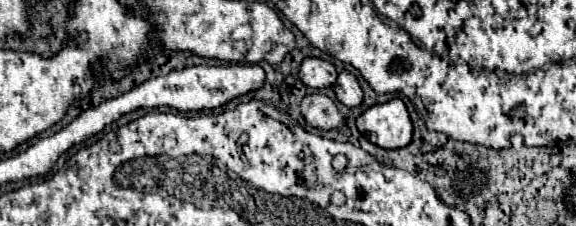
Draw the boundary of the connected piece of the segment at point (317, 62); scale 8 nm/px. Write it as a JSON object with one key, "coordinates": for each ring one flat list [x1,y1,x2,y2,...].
{"coordinates":[[304,58,300,66,300,80,310,88,328,88,336,82,336,68,334,64,322,60,322,58]]}

